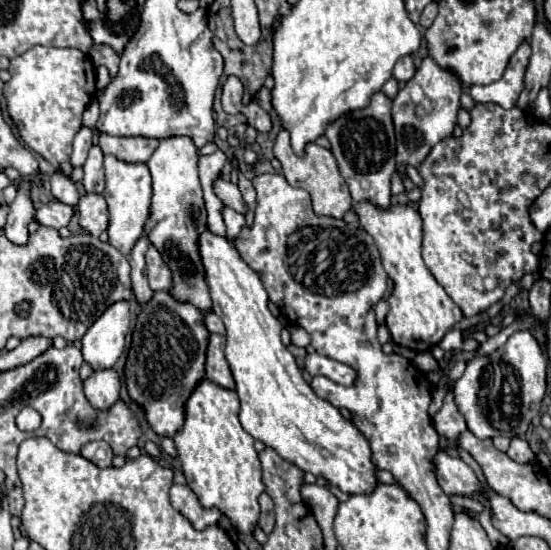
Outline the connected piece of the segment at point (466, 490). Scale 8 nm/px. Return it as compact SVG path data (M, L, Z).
M439 450L433 456L433 464L437 468L437 482L445 494L471 496L475 490L479 490L475 472L461 458L451 458L447 452Z

